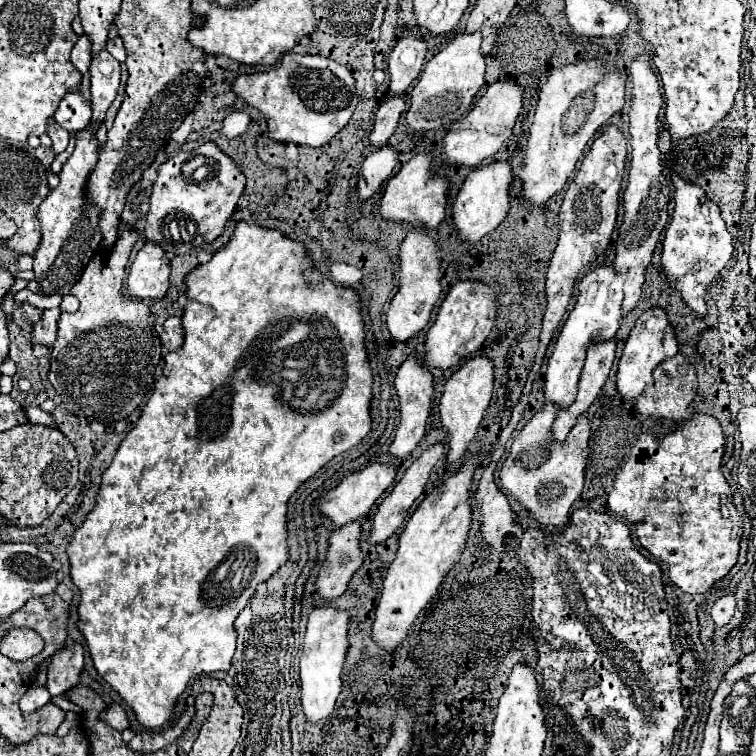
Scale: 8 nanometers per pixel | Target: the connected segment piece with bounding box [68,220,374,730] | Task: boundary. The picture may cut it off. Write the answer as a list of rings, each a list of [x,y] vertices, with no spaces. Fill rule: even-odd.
[[[238,222],[236,224],[236,230],[230,238],[230,242],[218,250],[212,260],[208,264],[202,264],[202,266],[196,266],[188,276],[186,276],[186,294],[188,294],[188,304],[184,308],[184,316],[182,316],[182,324],[184,324],[184,344],[182,348],[170,352],[164,356],[164,368],[162,368],[162,376],[158,378],[156,382],[156,388],[148,400],[148,404],[144,406],[142,410],[142,416],[140,420],[136,422],[136,426],[128,432],[128,436],[124,438],[124,442],[120,444],[112,464],[108,466],[108,470],[102,474],[102,484],[100,484],[100,494],[98,494],[98,502],[96,502],[96,508],[88,514],[88,518],[84,520],[84,524],[76,530],[74,538],[72,538],[72,544],[68,546],[68,558],[70,558],[70,574],[72,574],[72,582],[80,588],[80,606],[78,606],[78,614],[80,614],[80,622],[78,622],[78,628],[80,632],[84,634],[86,642],[88,642],[88,648],[90,648],[90,656],[94,660],[94,666],[98,670],[98,674],[120,694],[120,698],[136,712],[136,718],[140,722],[142,728],[148,728],[148,730],[156,730],[160,726],[166,726],[174,720],[174,714],[176,714],[176,700],[178,696],[186,690],[188,682],[196,676],[206,676],[206,674],[212,674],[212,672],[228,672],[230,666],[232,666],[232,656],[234,656],[234,650],[236,650],[236,630],[234,630],[234,620],[236,616],[244,610],[244,606],[248,604],[248,600],[254,596],[254,590],[260,582],[268,580],[282,564],[288,562],[290,554],[288,554],[288,544],[286,544],[286,536],[288,536],[288,528],[286,528],[286,512],[288,512],[288,500],[290,496],[308,480],[312,478],[328,460],[332,460],[334,456],[340,456],[344,454],[348,448],[356,446],[372,428],[372,416],[370,416],[370,400],[372,400],[372,370],[370,370],[370,362],[368,362],[368,352],[366,352],[366,346],[364,346],[364,338],[366,338],[366,332],[364,332],[364,318],[362,318],[362,310],[360,310],[360,298],[358,294],[352,290],[352,288],[344,288],[344,286],[336,286],[332,280],[328,280],[322,272],[318,272],[314,268],[314,262],[310,260],[308,256],[308,250],[304,248],[302,242],[298,240],[290,240],[286,238],[280,230],[270,230],[270,228],[260,228],[258,224],[248,224],[248,222]],[[306,358],[308,360],[308,368],[304,370],[302,380],[298,380],[296,386],[288,384],[288,378],[284,378],[286,374],[282,374],[282,368],[286,364],[286,360],[302,360]]]

